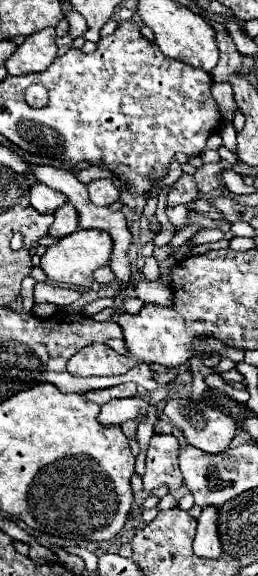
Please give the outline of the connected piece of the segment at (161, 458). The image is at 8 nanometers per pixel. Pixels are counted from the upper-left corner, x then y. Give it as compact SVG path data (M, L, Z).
M152 435L148 453L146 453L146 475L144 491L152 491L158 485L168 485L172 491L182 487L182 471L178 467L178 449L180 443L174 435Z

